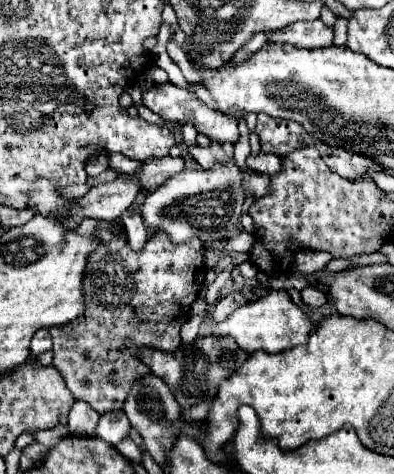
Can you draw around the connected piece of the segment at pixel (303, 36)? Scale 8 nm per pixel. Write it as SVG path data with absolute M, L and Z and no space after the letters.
M322 20L314 22L294 22L282 30L266 30L266 42L272 44L292 44L296 48L322 48L332 46L334 32L324 26Z

